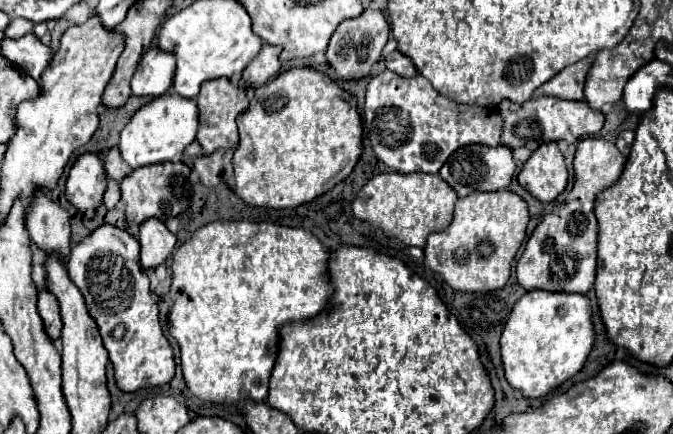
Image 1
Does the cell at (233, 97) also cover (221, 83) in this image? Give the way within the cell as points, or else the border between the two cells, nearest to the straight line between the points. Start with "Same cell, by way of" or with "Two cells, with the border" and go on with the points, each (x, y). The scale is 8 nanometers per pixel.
Same cell, by way of (229, 90)

